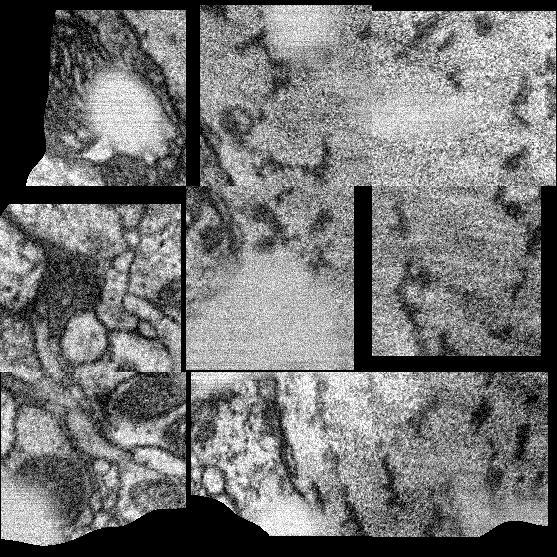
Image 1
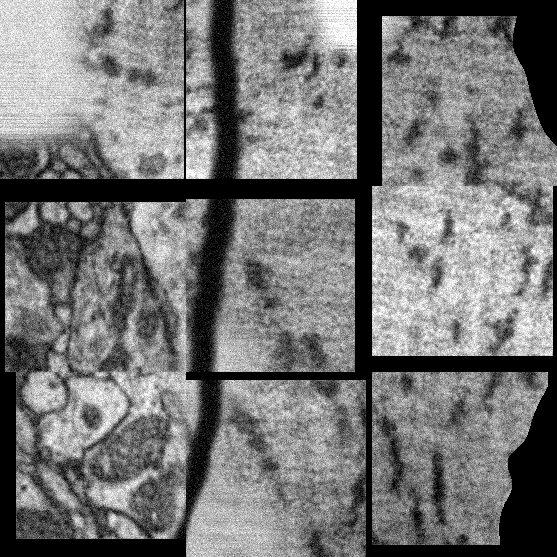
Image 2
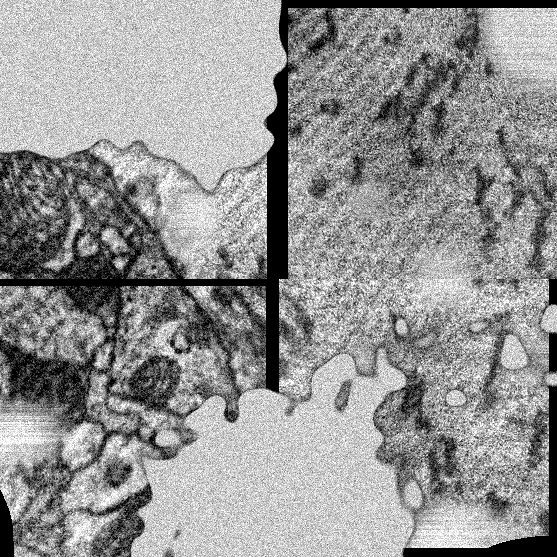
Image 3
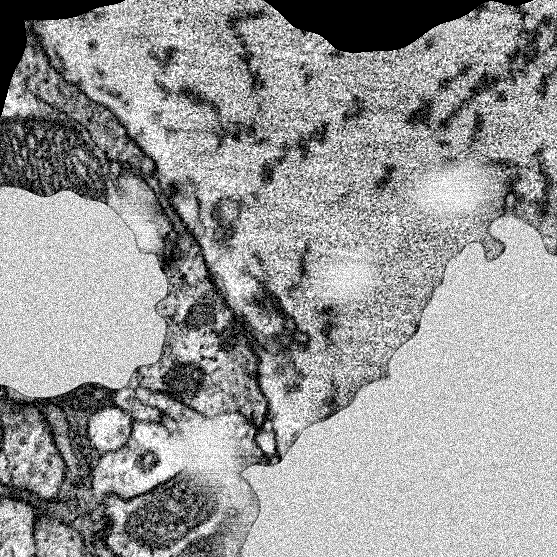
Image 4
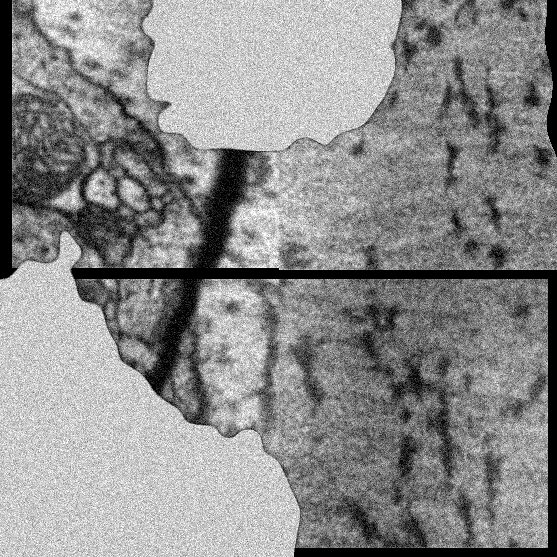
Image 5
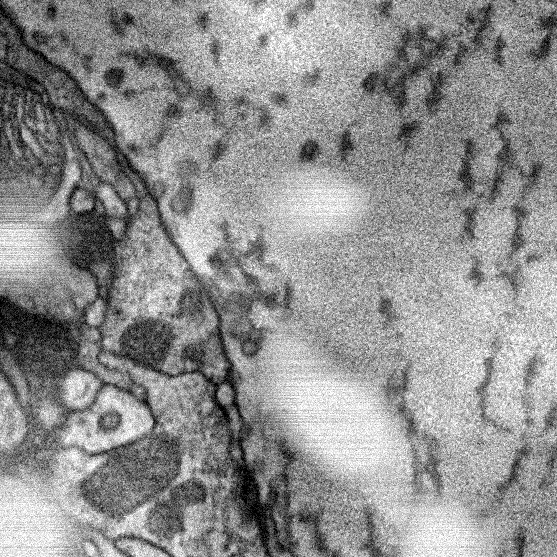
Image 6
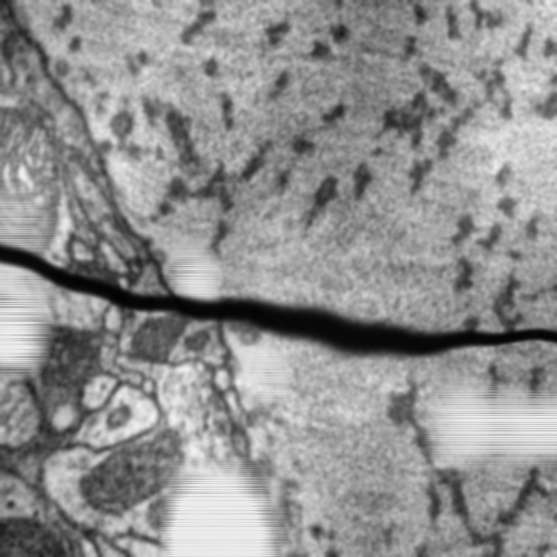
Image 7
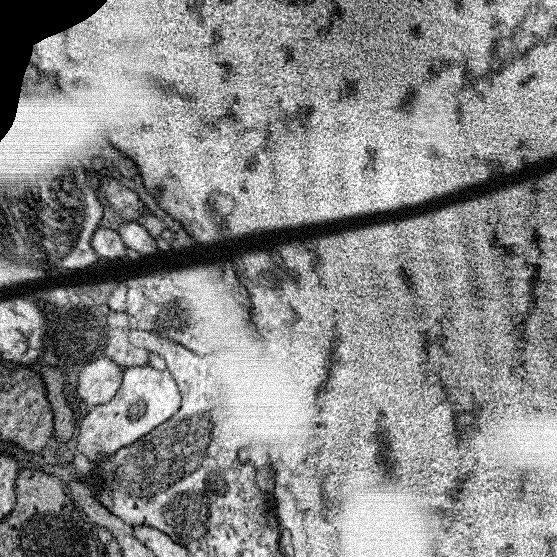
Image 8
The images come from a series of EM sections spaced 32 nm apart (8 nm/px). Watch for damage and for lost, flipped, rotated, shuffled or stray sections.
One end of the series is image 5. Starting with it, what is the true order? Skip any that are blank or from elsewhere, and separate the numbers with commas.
5, 2, 1, 8, 4, 3, 6, 7

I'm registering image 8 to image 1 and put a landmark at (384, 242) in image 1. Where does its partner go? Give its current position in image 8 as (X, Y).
(393, 294)

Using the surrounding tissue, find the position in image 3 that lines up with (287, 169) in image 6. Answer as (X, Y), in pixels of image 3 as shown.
(299, 206)

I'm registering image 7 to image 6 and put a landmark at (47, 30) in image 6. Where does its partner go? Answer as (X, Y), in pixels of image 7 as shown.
(69, 61)

